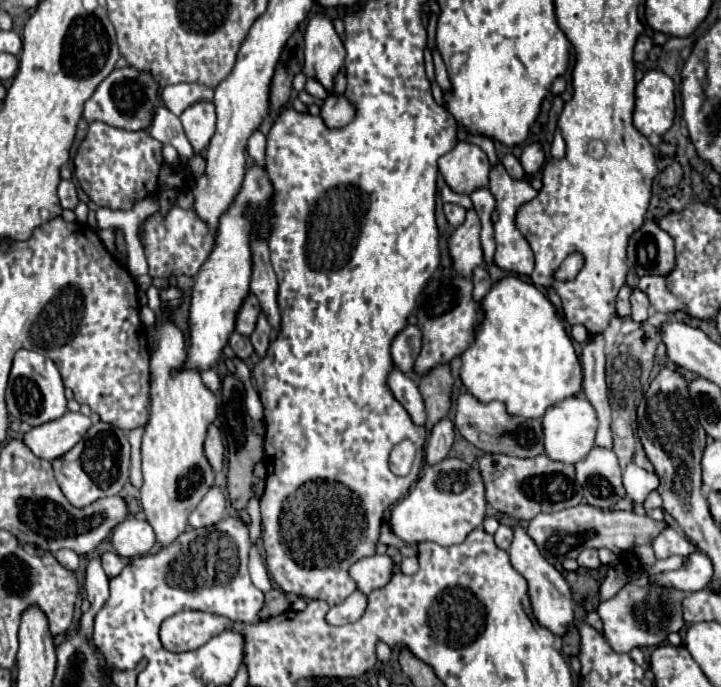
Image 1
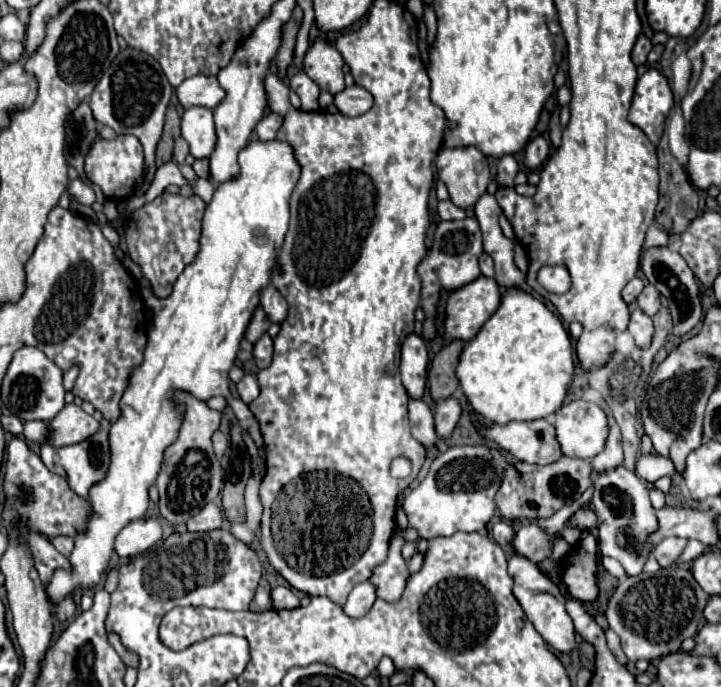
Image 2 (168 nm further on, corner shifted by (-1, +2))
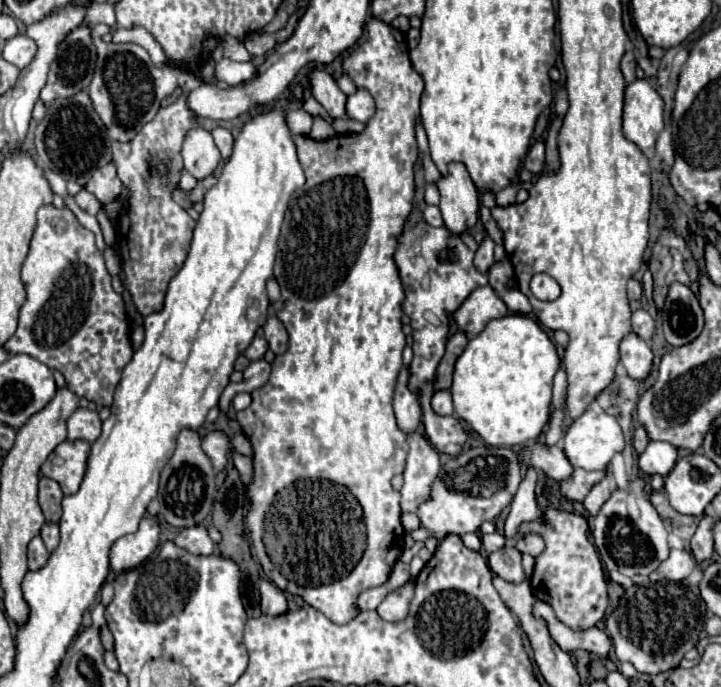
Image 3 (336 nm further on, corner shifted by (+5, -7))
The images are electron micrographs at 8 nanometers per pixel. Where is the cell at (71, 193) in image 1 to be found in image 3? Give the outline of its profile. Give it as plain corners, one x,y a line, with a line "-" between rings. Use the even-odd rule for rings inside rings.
81,189
81,193
75,195
75,201
77,201
77,205
79,205
83,211
87,211
89,215
97,215
99,209
103,207
103,205
99,203
99,199
97,199
95,195
91,195
89,191
85,191
85,189

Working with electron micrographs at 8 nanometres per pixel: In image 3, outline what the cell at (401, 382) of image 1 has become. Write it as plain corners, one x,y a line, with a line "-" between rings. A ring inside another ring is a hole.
419,431
407,435
407,441
409,441
409,455
403,471
405,485
401,489
403,513
415,511
421,503
425,503
431,497
431,485
441,471
439,453

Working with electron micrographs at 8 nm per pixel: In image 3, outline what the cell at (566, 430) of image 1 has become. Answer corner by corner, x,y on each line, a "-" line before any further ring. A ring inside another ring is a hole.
591,409
585,411
579,419
575,419
575,423
569,427
569,431
563,437
563,451
567,459
571,461
571,465
587,469
587,471
603,471
611,463
613,455
621,453
623,447
625,447
625,441
623,441
623,433
617,419
607,413
599,415

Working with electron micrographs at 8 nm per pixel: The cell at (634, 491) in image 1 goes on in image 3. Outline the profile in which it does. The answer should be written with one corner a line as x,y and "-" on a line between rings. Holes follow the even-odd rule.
649,441
647,449
641,453
639,457
639,469
645,475
667,475
671,471
671,467
677,463
679,451
667,443
667,441

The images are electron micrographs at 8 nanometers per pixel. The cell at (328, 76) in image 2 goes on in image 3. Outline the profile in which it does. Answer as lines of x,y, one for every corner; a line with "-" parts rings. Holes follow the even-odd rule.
313,71
309,75
309,83
313,97
327,109
327,113
333,119
347,119
347,111
345,111
347,95
337,87
331,75
327,75
325,71

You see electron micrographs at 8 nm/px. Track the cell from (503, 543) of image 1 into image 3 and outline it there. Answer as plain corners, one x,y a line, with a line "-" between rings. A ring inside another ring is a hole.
491,533
491,535
481,535
481,543
483,543
483,549
487,553
493,553
493,551
499,551
505,543
505,537
501,533

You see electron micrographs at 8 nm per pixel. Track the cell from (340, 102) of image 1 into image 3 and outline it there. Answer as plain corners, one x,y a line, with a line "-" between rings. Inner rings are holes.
359,89
357,93
347,97
347,115
351,119
367,123
373,117
373,113
375,113
375,101
369,95
369,91

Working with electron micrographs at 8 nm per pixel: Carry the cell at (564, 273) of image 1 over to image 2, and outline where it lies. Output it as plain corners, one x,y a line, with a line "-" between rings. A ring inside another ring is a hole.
543,266
537,274
537,280
545,290
555,294
563,294
571,288
569,270
565,266

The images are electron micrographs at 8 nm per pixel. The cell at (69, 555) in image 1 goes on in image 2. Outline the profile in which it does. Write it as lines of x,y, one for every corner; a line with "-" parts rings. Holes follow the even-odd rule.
57,536
57,538
53,538
51,540
51,544
65,556
65,558
69,558
71,556
71,552
73,552
73,546
75,546
75,540
73,538
69,538
69,536

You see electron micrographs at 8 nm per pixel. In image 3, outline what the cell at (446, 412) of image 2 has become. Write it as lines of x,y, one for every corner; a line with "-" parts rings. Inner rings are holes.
447,389
435,391
431,405
433,405
433,411
439,415
451,415
453,413
453,401
451,401
451,393

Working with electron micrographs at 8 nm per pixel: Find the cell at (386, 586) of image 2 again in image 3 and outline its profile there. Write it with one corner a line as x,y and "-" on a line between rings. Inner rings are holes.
410,581
399,591
391,593
387,599
383,599
383,603
377,607
377,613
381,615
381,619
391,621
391,623
403,621
409,615
409,603
413,599
414,591
415,582

